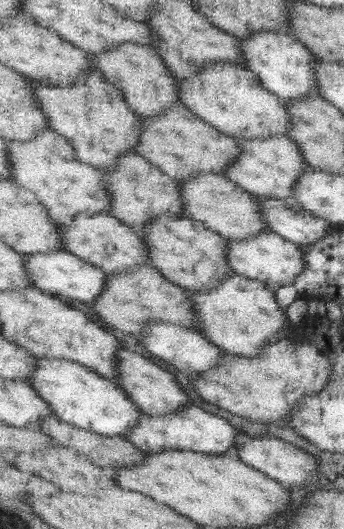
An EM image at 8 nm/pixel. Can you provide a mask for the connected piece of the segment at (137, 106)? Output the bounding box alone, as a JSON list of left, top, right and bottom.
[92,41,182,116]

